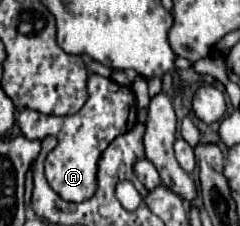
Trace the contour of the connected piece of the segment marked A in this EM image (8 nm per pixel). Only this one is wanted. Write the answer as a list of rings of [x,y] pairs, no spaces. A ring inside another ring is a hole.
[[[89,75],[89,99],[75,115],[43,115],[33,109],[21,109],[17,123],[27,139],[45,139],[47,135],[57,137],[57,147],[45,159],[47,183],[65,201],[81,203],[89,199],[97,189],[97,161],[107,145],[129,131],[129,103],[131,103],[131,129],[137,123],[137,101],[131,87],[119,85],[113,79],[101,75]]]

